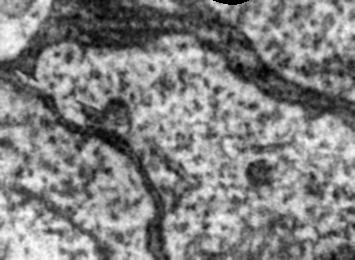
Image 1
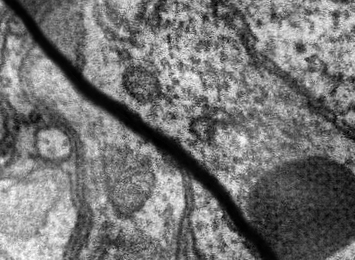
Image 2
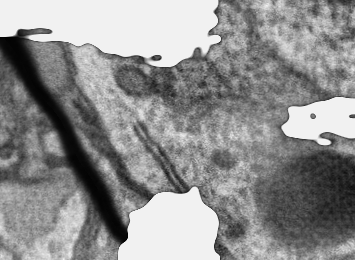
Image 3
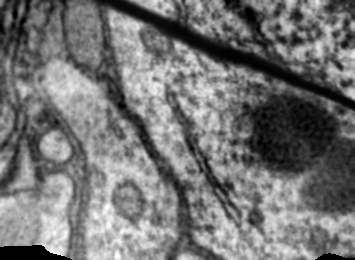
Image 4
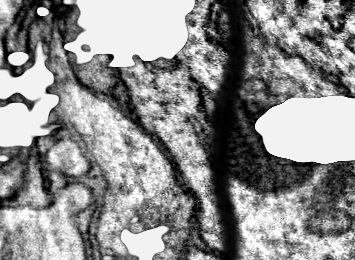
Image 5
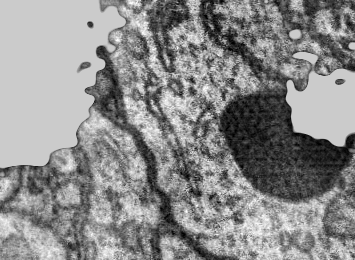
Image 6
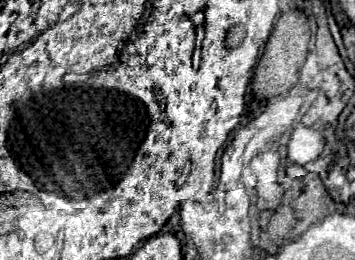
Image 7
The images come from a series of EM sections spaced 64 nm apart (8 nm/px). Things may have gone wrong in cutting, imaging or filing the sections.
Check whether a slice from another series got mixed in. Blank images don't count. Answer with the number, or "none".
1

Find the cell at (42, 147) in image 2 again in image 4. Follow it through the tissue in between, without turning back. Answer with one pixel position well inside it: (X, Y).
(53, 145)

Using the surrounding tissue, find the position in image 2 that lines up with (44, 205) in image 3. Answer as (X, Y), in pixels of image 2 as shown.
(35, 209)

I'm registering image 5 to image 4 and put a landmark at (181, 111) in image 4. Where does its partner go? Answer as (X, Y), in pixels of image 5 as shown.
(203, 132)

